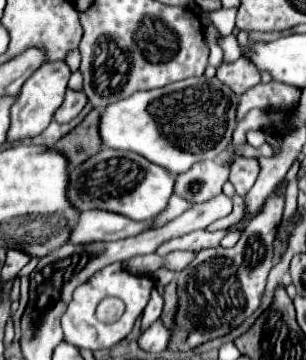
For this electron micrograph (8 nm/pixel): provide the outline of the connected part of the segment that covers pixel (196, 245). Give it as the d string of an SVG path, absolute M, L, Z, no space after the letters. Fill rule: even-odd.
M244 221L232 225L228 229L220 229L220 231L194 231L194 233L188 233L184 237L178 237L178 239L172 239L168 243L164 243L162 247L158 247L156 253L160 255L166 255L170 251L176 251L176 249L186 249L186 251L200 251L200 249L206 249L206 247L216 247L220 245L222 237L229 231L237 230Z

